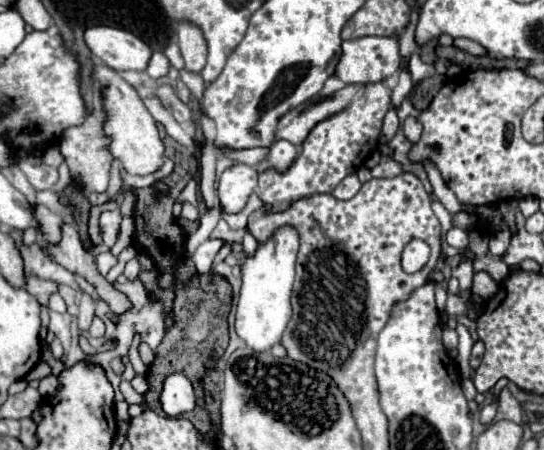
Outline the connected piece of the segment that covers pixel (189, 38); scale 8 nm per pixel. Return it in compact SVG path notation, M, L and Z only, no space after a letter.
M189 20L179 22L179 48L185 58L185 68L191 72L201 72L207 60L207 42L201 28Z

